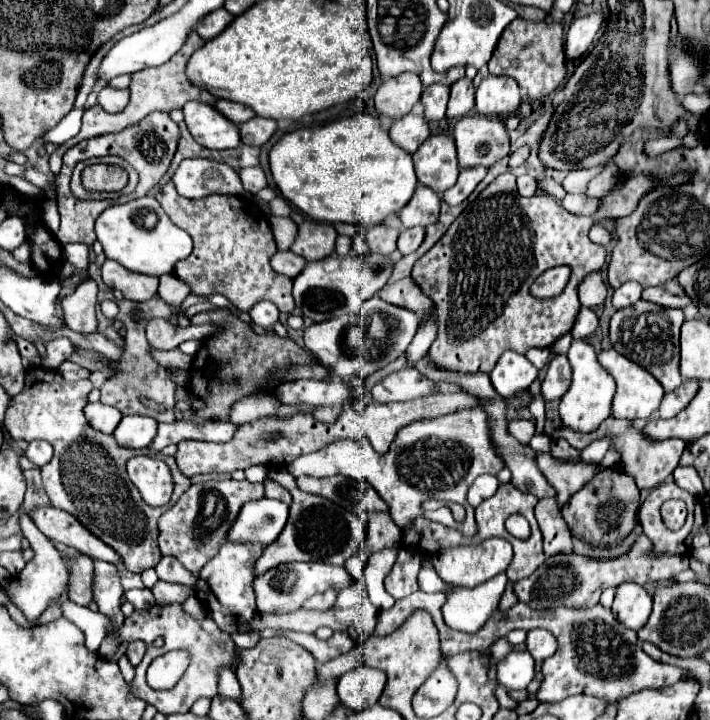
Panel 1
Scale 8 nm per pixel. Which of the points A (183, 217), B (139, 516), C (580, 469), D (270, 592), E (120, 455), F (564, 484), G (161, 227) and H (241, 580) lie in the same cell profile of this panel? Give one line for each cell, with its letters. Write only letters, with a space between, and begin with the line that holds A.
A
B E
C F
D
G
H

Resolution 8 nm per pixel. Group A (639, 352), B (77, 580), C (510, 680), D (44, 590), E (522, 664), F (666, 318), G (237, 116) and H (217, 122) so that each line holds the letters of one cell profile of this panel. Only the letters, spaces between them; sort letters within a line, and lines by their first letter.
A F
B
C E
D
G
H

